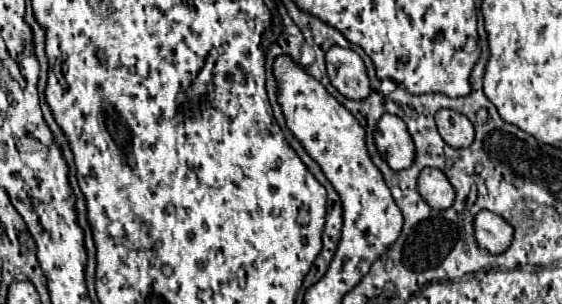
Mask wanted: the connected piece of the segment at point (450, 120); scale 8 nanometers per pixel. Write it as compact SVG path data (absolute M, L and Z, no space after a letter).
M438 110L436 112L436 126L442 140L452 148L468 148L474 140L474 126L472 122L454 110Z

